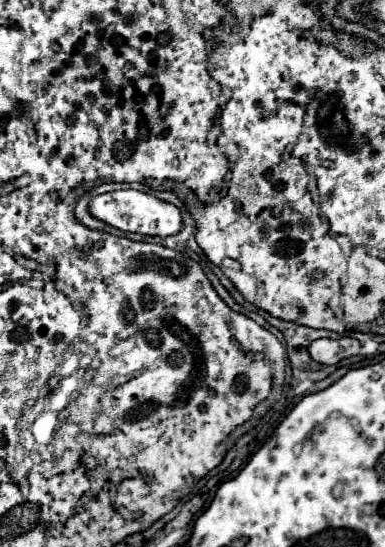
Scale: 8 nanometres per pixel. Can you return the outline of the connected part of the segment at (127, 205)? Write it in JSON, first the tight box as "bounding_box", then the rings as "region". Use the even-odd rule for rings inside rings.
{"bounding_box":[91,190,183,236],"region":[[[119,190],[95,196],[91,200],[91,214],[123,232],[139,232],[149,236],[171,236],[183,228],[181,210],[175,204],[137,190]]]}

